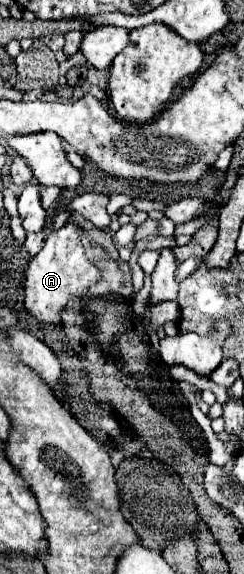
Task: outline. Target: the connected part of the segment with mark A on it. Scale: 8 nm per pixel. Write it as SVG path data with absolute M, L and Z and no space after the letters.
M64 225L48 237L46 245L40 249L38 255L34 255L32 263L28 265L26 287L24 287L24 293L26 293L24 305L38 321L60 323L60 311L66 307L70 295L84 295L88 285L98 279L100 279L100 273L86 259L82 243L80 243L80 235L76 233L76 227Z

